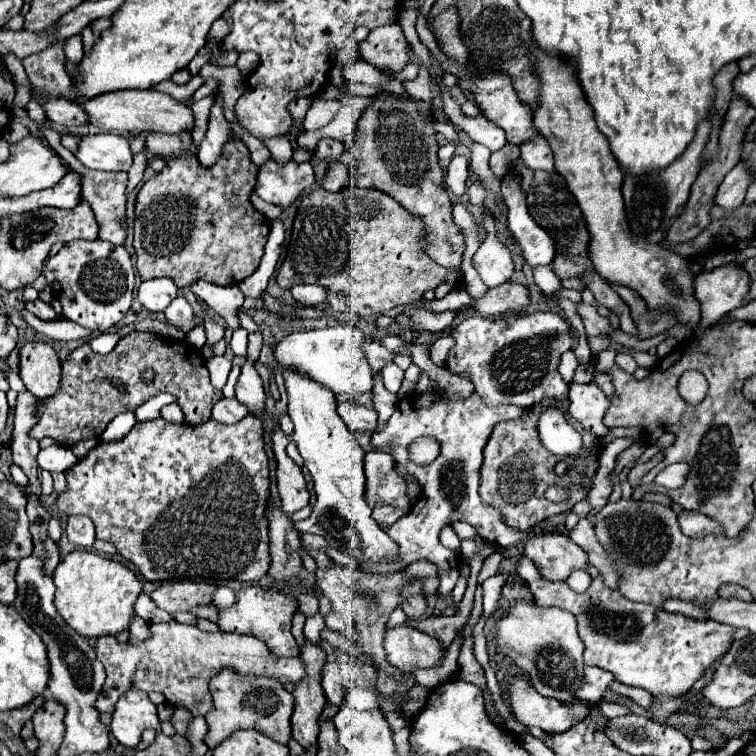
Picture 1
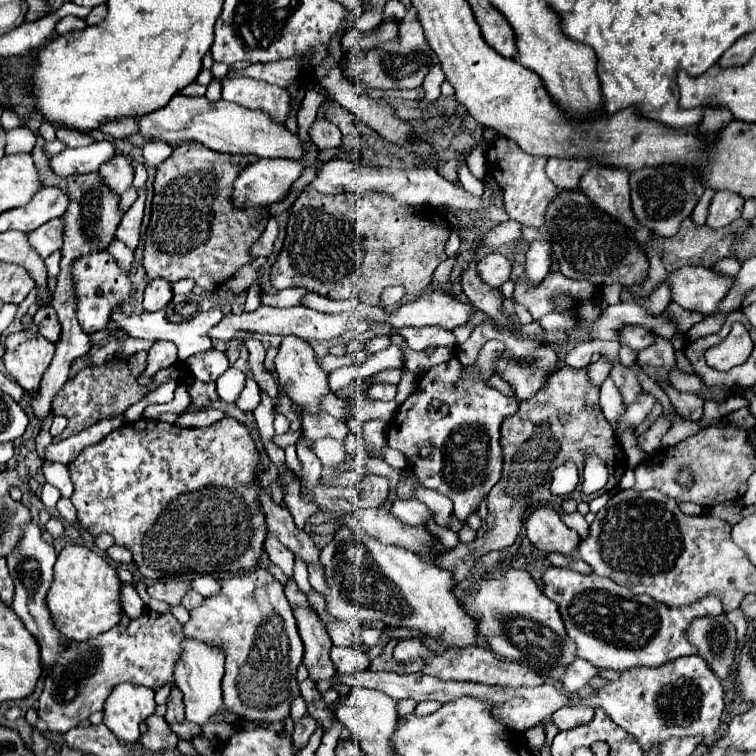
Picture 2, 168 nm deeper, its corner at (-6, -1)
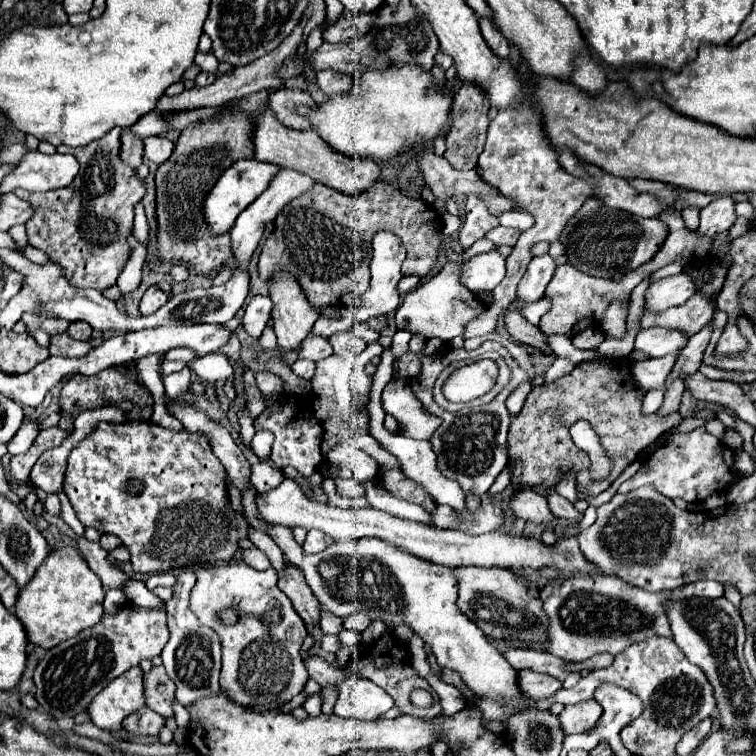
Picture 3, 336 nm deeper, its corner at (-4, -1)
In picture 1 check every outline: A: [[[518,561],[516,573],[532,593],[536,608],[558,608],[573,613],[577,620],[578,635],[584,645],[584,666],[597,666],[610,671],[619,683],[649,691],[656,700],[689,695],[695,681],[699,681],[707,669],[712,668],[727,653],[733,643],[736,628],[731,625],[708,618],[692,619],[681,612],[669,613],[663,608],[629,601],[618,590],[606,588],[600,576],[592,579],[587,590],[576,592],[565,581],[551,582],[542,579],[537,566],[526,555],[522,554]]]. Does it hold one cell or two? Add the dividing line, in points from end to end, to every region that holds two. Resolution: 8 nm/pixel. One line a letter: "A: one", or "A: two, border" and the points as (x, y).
A: one

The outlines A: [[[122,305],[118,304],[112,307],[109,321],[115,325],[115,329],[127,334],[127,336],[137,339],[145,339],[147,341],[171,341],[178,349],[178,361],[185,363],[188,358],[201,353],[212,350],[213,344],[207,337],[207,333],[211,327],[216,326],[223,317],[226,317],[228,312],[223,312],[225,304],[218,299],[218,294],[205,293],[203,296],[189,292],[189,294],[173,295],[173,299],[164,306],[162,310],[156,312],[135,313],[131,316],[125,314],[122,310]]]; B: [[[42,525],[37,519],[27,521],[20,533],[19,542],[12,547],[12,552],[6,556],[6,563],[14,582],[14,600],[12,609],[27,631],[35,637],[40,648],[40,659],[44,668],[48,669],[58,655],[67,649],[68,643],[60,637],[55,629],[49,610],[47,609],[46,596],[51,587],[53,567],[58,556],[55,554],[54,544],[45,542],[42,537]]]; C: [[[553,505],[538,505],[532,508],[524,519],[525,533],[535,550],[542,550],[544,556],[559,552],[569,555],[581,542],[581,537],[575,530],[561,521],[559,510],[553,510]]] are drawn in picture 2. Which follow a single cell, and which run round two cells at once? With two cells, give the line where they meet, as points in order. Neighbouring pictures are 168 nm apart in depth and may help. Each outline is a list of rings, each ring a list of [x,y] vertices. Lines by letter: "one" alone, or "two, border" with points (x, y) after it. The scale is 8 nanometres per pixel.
A: one
B: one
C: one

